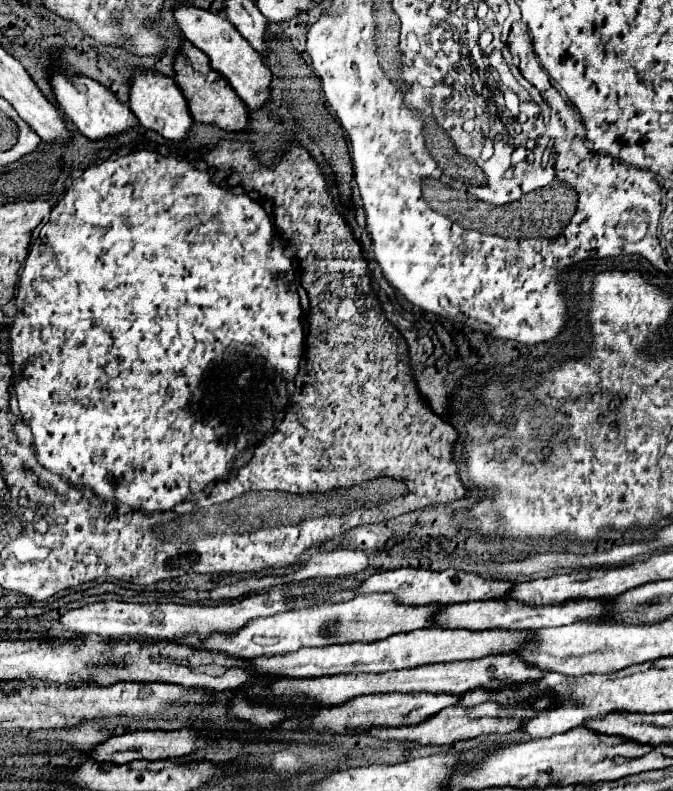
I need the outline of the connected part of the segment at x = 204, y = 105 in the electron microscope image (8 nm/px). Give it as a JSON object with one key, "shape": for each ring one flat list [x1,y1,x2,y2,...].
{"shape":[[188,40,184,42,184,48,176,56,174,70,176,70,176,82,182,88,196,122,214,124,226,132,244,132,248,128,248,120,250,120,248,106,240,100,234,88,210,66,208,56,202,54,198,48,194,48,192,42]]}

